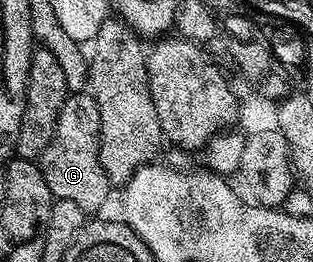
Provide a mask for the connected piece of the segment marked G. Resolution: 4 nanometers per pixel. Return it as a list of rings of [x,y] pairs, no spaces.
[[[69,92],[58,115],[58,127],[54,127],[54,139],[50,139],[50,147],[46,147],[38,164],[46,179],[46,187],[50,187],[55,200],[78,203],[78,207],[82,207],[88,215],[95,214],[92,213],[95,209],[103,207],[110,182],[100,158],[98,103],[91,92]]]

